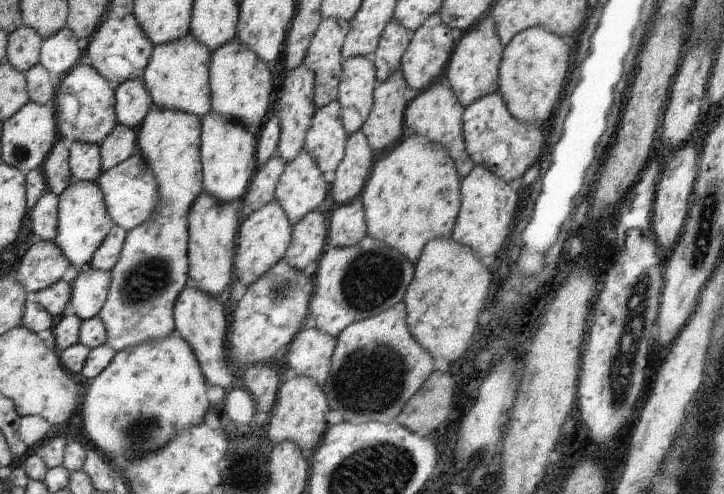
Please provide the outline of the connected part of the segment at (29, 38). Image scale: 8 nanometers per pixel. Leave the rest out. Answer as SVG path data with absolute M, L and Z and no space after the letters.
M21 27L8 35L7 60L17 67L17 70L26 73L35 65L40 64L40 54L44 38L31 27Z

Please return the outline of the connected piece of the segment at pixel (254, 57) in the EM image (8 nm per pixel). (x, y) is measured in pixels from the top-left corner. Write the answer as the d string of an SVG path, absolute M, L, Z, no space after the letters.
M239 38L212 51L210 82L213 111L225 115L229 120L239 121L246 129L259 126L266 120L271 104L271 90L275 90L273 74L270 66Z

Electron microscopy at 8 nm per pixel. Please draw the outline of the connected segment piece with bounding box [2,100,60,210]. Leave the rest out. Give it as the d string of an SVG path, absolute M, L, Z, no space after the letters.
M29 101L23 109L2 124L2 157L5 163L24 170L29 181L29 208L34 209L41 197L47 193L48 184L43 173L43 164L52 148L59 141L57 115L54 108Z

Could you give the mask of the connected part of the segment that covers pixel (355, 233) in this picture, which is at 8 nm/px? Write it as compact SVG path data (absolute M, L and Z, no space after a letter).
M362 197L340 205L332 212L328 231L328 246L344 249L357 246L367 236L367 221Z

